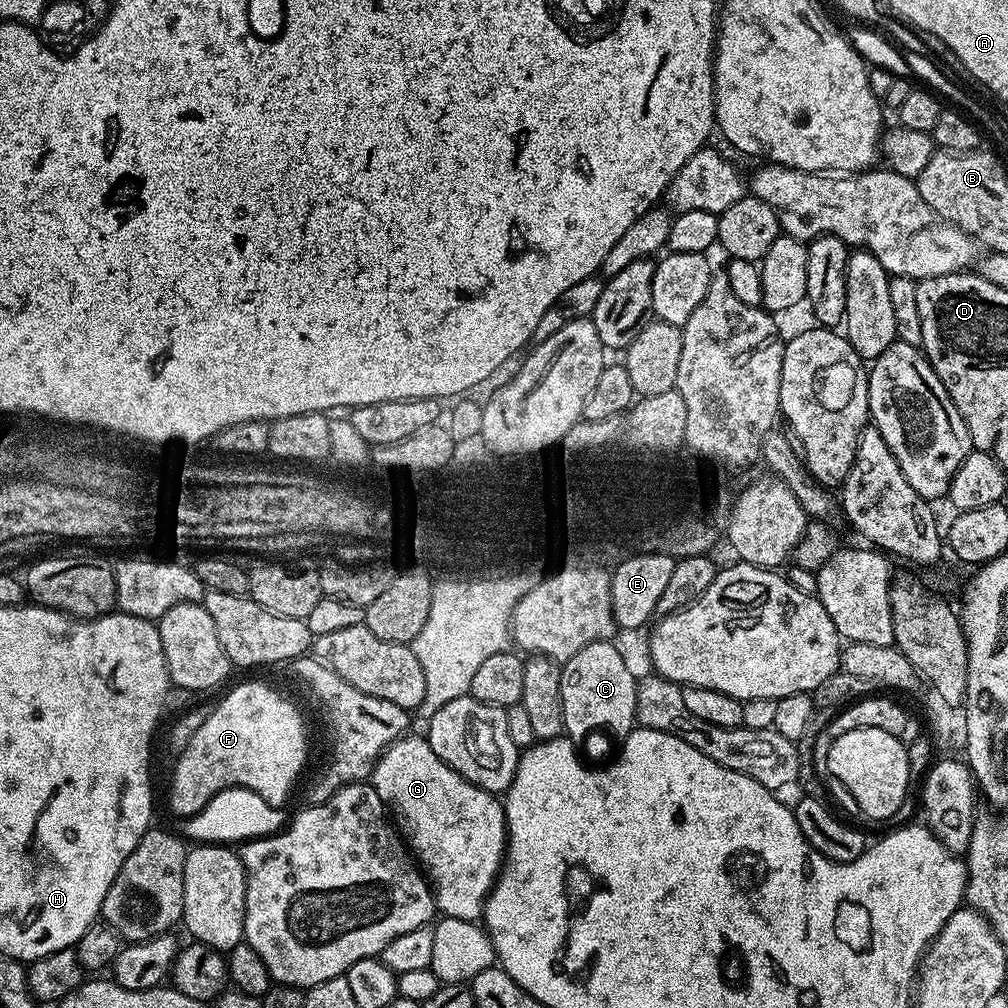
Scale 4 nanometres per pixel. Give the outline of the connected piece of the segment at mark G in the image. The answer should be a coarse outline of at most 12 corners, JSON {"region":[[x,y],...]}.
{"region":[[423,735],[382,753],[437,913],[479,921],[508,846],[503,803]]}

